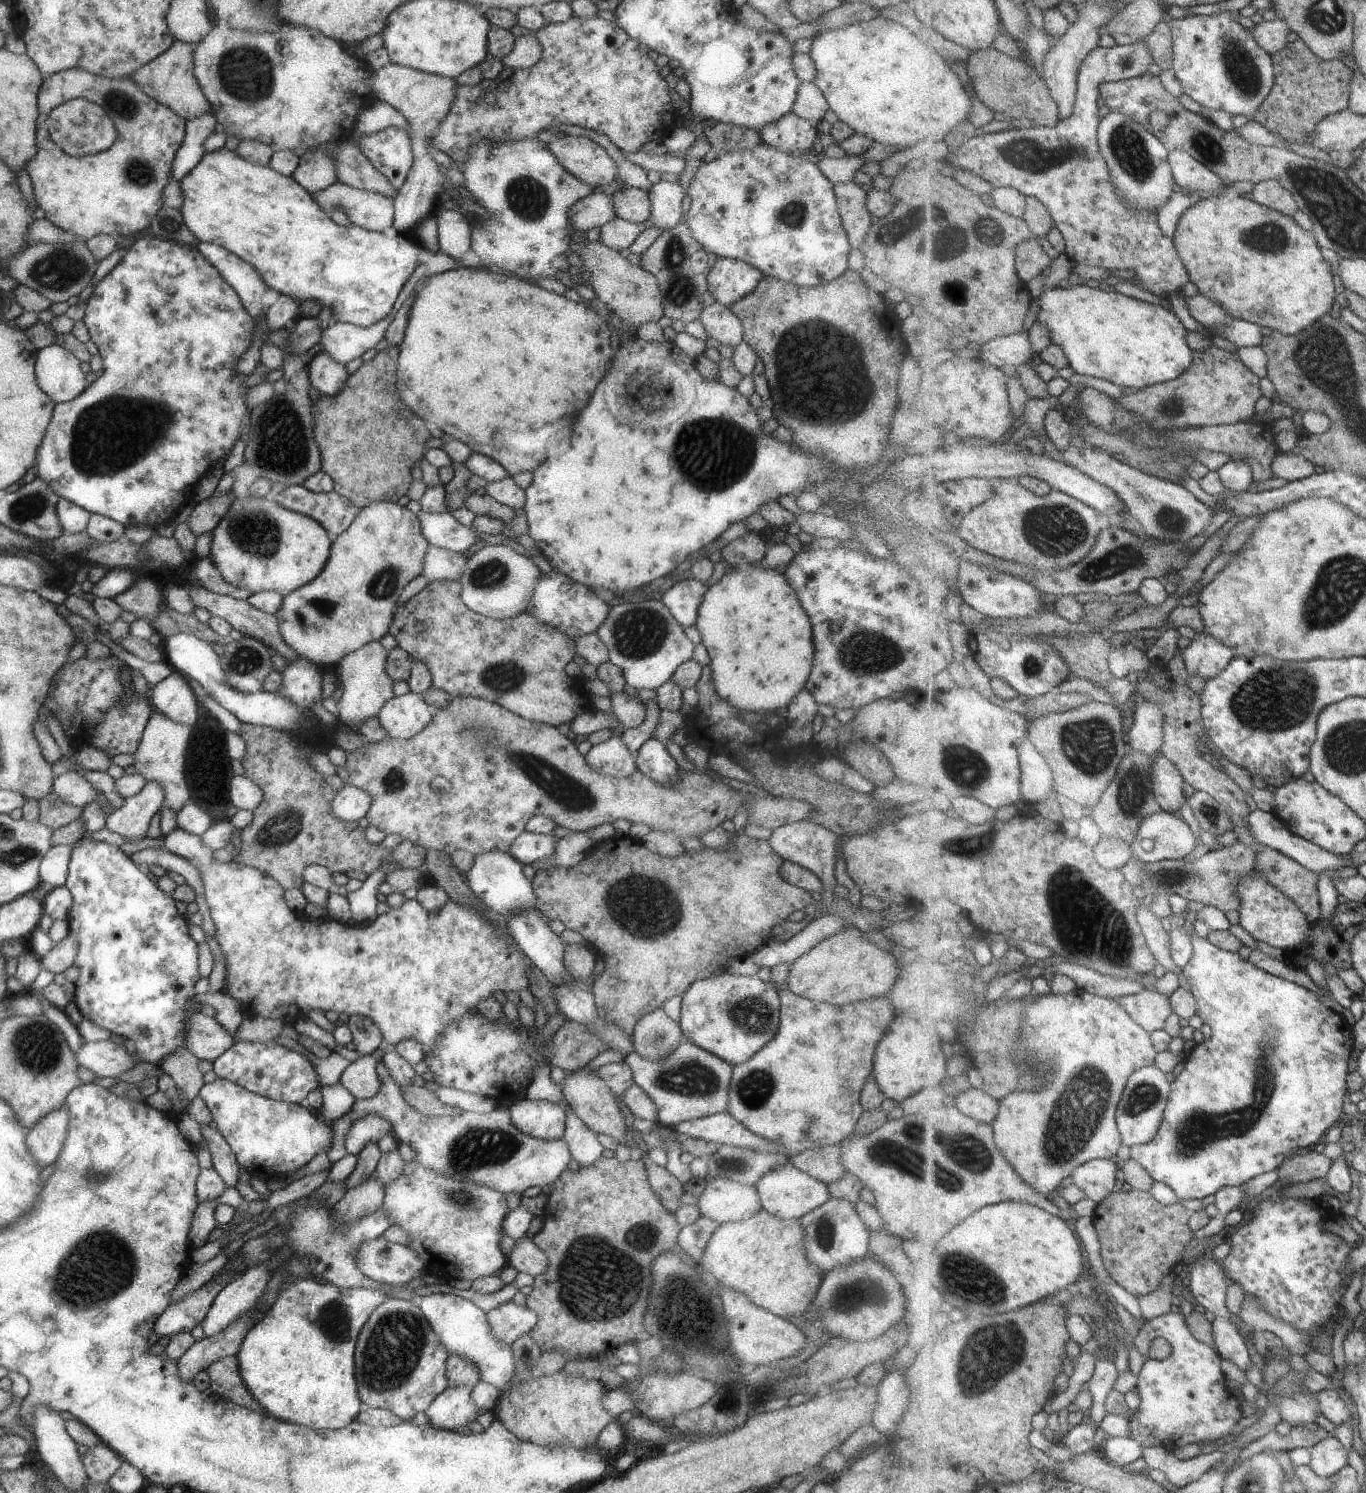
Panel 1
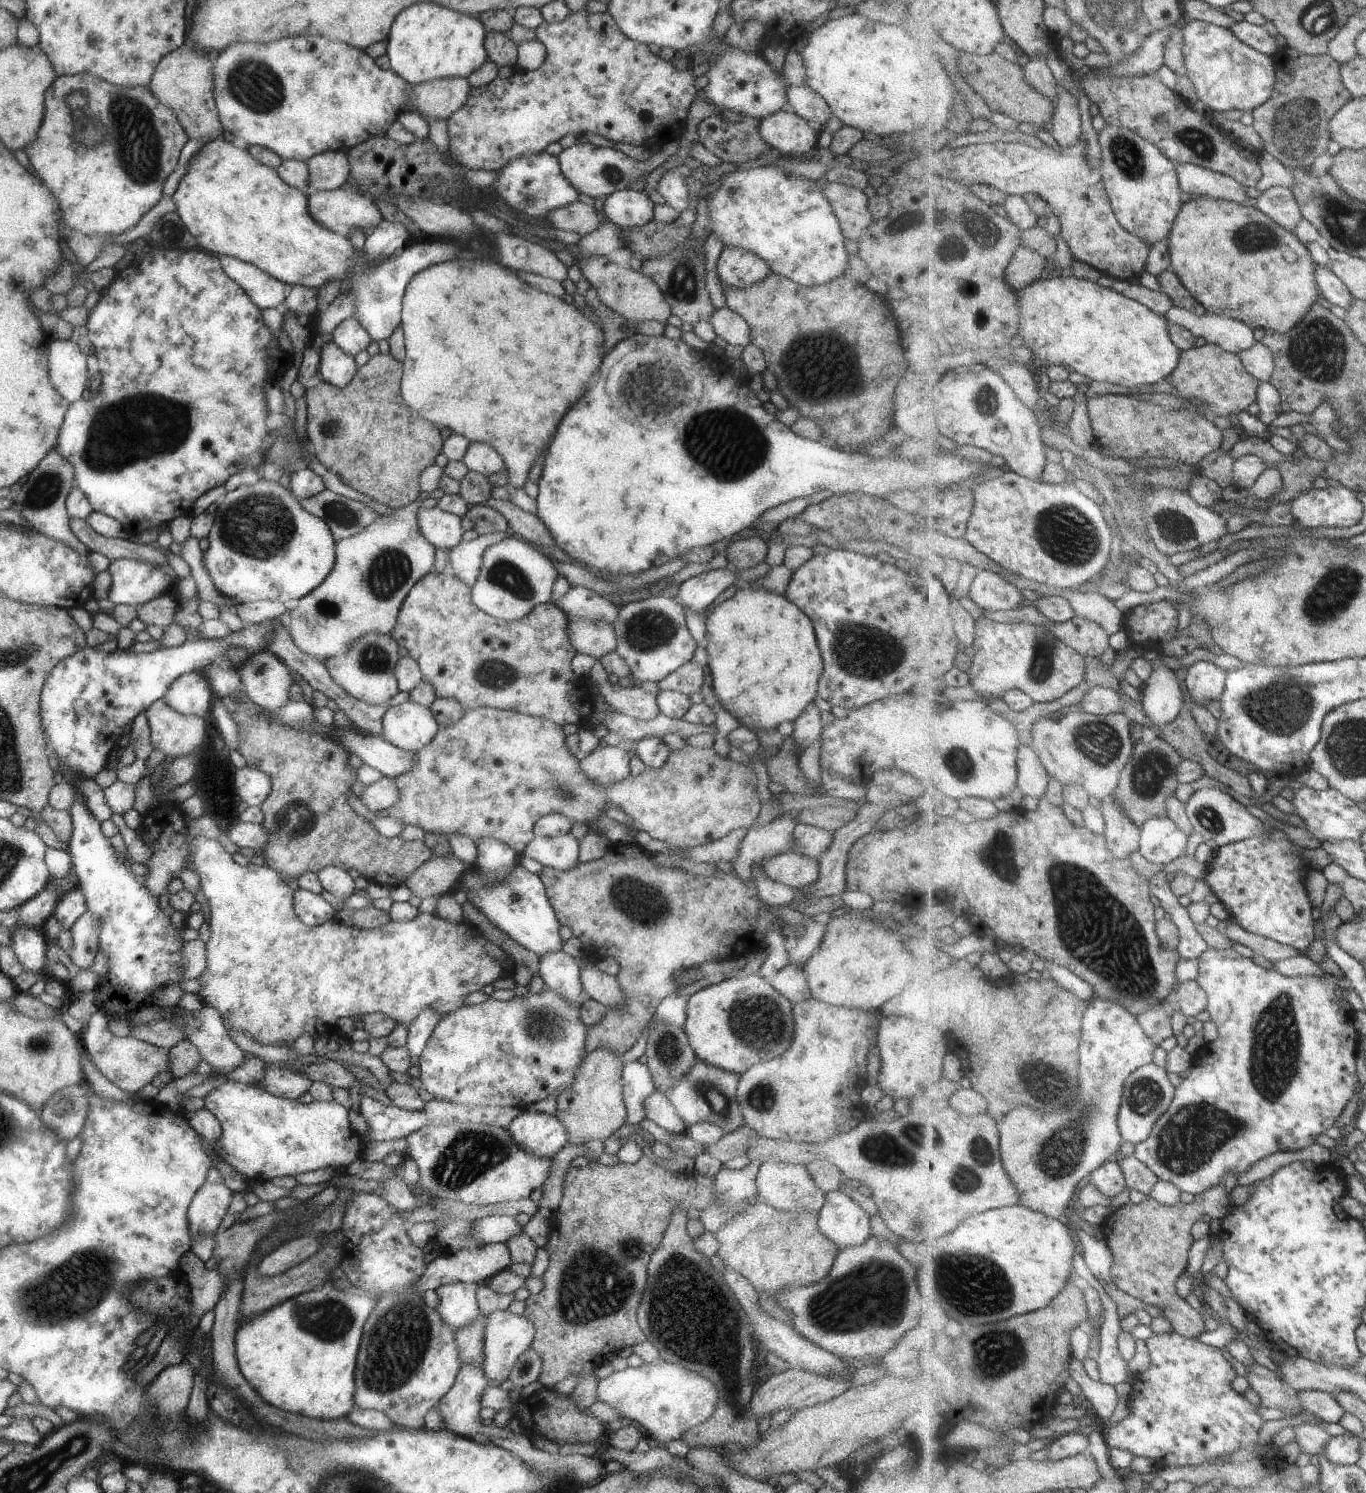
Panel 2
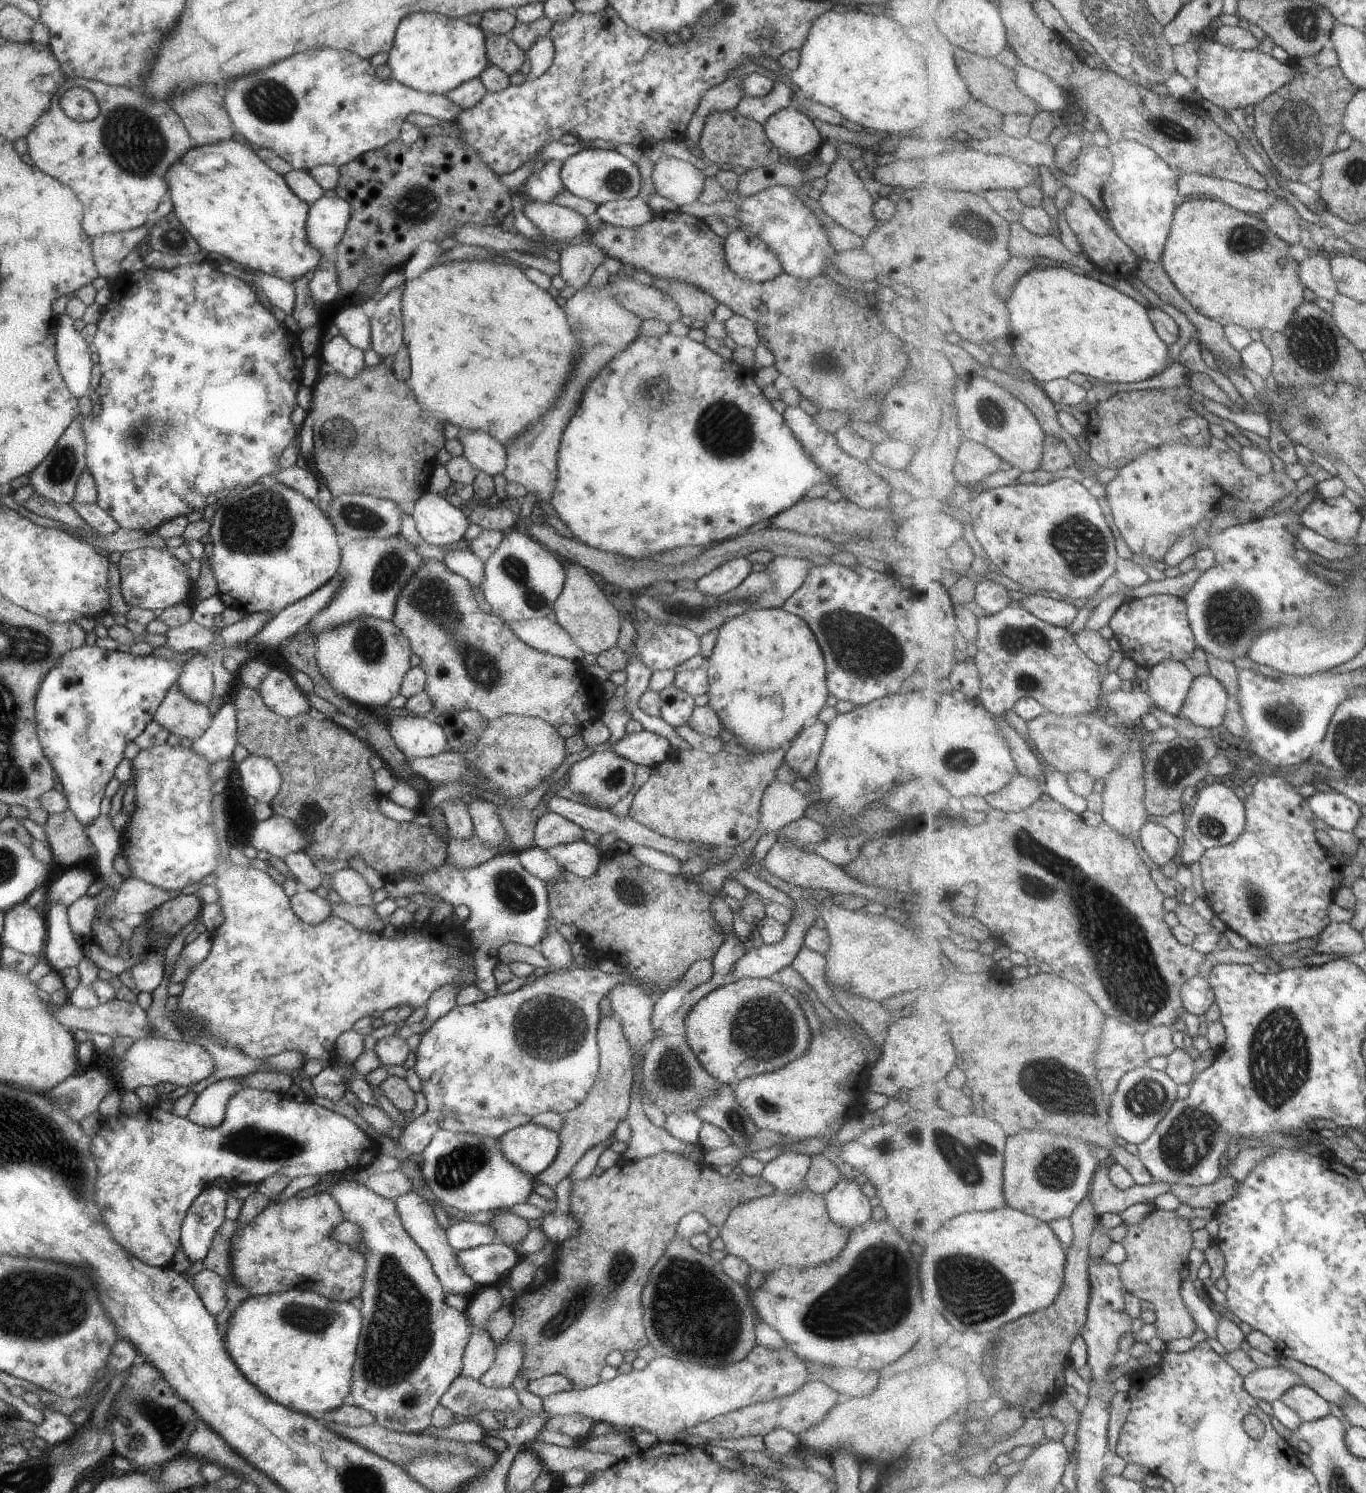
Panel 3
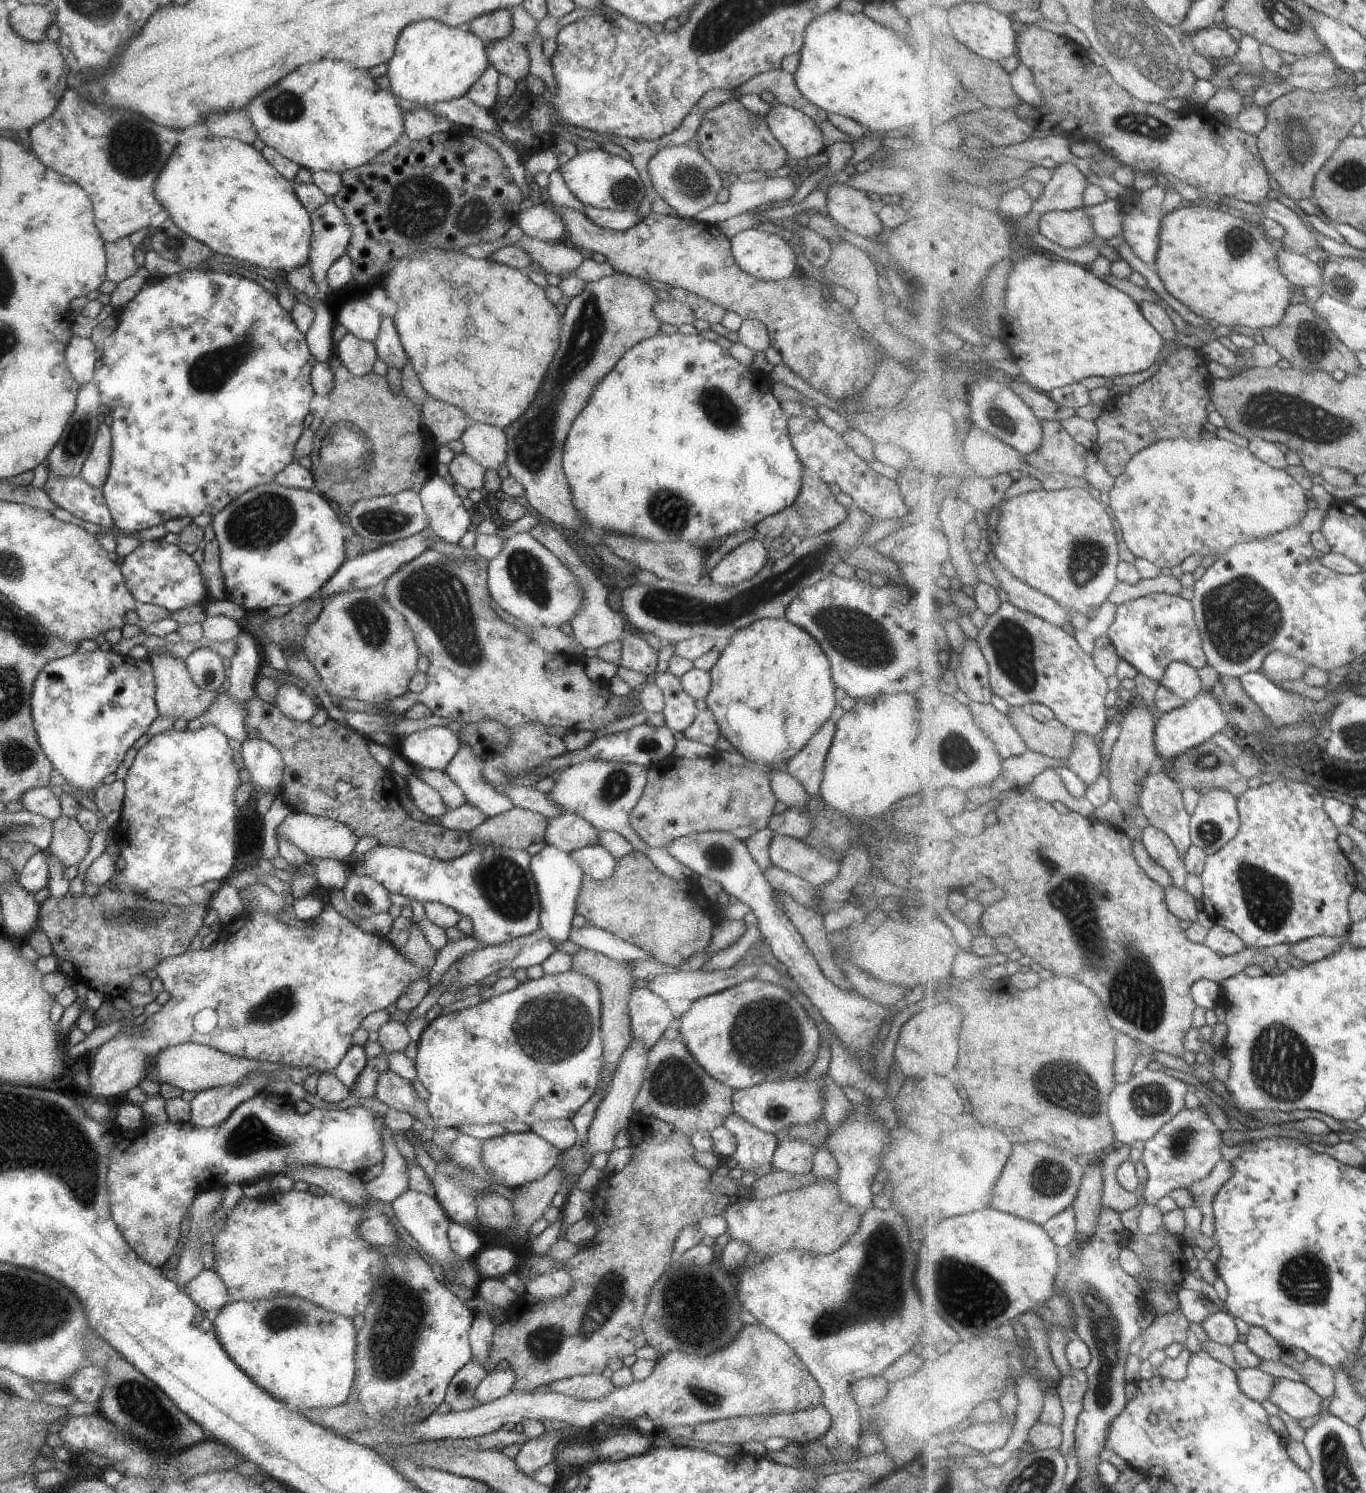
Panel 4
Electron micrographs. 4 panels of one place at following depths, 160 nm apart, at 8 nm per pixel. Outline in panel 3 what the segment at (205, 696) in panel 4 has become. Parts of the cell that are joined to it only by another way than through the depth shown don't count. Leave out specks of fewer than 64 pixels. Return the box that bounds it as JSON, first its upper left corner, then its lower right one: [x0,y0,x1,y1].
[152,683,212,741]

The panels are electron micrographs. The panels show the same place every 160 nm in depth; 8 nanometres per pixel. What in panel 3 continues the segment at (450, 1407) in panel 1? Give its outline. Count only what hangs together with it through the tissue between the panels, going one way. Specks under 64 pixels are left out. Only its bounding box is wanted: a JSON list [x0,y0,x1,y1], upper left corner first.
[459,1327,496,1379]

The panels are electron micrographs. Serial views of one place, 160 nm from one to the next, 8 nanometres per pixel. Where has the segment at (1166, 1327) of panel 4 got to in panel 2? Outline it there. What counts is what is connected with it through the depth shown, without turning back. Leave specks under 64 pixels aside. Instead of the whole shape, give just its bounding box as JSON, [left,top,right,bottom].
[1101,1184,1230,1339]

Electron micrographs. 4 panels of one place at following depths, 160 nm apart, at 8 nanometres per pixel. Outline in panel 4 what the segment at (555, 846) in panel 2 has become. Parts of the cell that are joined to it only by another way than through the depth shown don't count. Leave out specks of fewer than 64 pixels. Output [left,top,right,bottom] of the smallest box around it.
[568,845,616,880]

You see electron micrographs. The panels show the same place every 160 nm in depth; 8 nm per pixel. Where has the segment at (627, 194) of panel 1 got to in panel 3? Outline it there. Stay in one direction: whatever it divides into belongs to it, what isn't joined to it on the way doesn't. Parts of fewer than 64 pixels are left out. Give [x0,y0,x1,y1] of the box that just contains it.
[592,196,653,228]

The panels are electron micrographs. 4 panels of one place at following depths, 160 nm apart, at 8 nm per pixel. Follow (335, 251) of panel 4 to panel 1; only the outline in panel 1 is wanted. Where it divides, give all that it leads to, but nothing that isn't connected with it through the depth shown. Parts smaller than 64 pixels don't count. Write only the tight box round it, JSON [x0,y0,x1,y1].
[310,182,394,231]

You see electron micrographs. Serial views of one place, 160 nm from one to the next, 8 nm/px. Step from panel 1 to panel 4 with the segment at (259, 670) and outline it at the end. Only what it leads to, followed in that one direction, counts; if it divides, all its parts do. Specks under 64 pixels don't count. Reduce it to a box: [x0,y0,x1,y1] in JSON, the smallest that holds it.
[274,684,317,721]

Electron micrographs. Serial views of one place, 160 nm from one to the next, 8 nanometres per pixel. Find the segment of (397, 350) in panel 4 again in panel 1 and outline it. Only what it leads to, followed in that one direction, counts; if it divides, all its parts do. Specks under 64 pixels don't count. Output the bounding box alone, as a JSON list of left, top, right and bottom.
[179,147,421,327]

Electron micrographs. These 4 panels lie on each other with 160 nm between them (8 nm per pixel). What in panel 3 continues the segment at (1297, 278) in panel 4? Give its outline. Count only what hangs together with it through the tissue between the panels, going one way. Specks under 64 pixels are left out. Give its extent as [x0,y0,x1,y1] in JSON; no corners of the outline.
[1299,251,1339,301]

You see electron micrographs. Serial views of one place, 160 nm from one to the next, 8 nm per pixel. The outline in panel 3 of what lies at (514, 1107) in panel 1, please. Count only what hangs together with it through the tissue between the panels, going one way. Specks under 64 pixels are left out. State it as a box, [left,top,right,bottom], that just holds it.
[497,1122,560,1177]

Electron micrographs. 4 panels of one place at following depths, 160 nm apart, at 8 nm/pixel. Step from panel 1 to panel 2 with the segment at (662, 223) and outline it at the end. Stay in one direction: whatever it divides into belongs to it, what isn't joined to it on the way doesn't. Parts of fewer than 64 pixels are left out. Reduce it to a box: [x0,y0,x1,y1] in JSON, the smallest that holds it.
[657,170,691,213]

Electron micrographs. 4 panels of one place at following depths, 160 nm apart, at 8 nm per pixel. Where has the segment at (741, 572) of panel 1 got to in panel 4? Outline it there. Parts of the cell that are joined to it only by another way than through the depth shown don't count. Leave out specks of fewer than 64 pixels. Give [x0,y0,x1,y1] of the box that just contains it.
[704,619,835,765]

